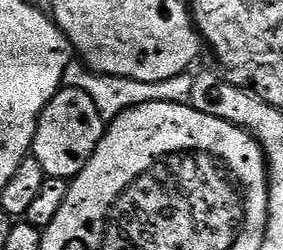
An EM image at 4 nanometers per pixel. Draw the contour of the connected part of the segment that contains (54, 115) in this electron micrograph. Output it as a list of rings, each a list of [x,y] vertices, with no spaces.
[[[61,88],[40,113],[32,141],[31,157],[42,164],[42,172],[49,178],[77,178],[82,168],[86,168],[90,156],[94,156],[105,129],[104,118],[98,116],[98,108],[94,108],[94,100],[90,100],[86,92]]]

